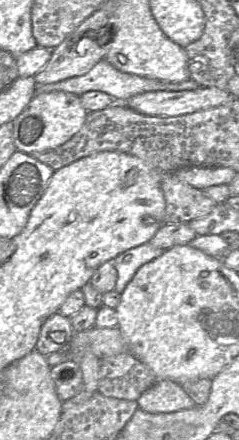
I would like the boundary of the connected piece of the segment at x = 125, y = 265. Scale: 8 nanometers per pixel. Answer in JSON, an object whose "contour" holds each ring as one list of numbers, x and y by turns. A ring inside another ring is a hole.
{"contour":[[146,242,124,251,112,259,111,263,117,271,115,291,121,295,138,269,144,264,161,256,164,252,165,250,154,247,150,242]]}

